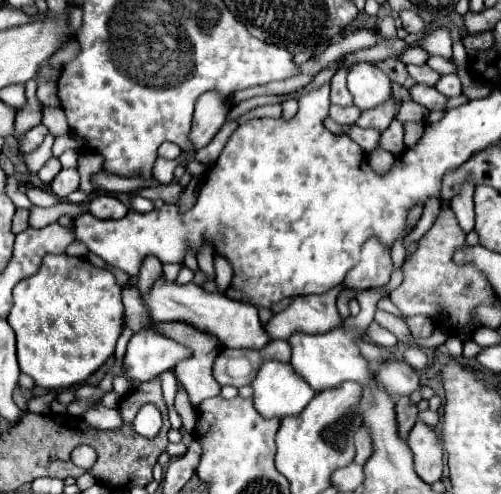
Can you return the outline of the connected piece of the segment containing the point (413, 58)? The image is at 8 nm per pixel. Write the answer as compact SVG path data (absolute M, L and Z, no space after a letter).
M413 47L403 50L399 58L405 64L423 65L427 62L429 56L430 55L425 50L419 47Z

